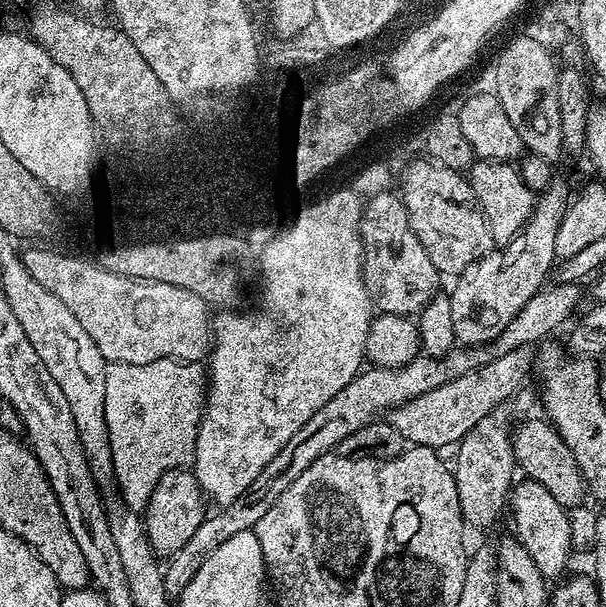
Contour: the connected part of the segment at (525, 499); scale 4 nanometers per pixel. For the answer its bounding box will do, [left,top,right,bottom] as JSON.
[509,478,573,578]

